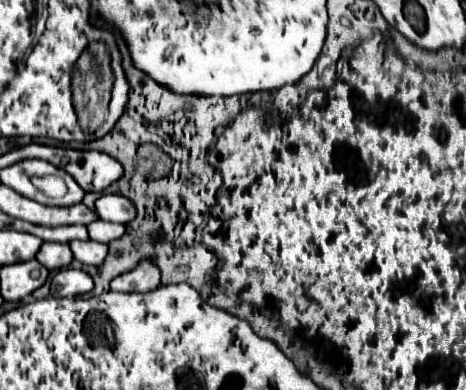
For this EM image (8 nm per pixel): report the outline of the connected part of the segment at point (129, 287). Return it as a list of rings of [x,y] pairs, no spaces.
[[[140,261],[132,271],[116,277],[110,283],[112,291],[122,293],[146,293],[160,285],[160,269],[152,261]]]

